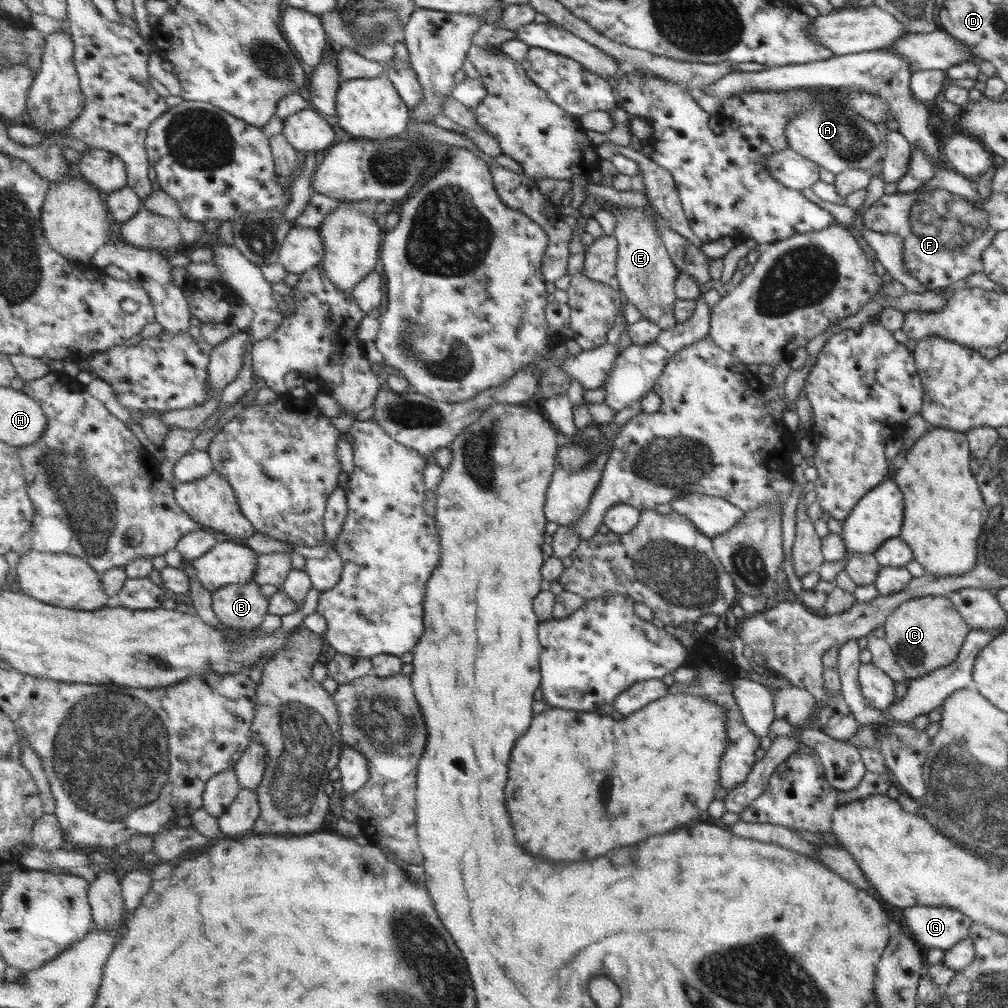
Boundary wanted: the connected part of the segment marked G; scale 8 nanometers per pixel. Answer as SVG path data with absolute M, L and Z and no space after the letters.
M910 906L902 908L908 929L924 949L945 951L968 937L972 920L958 910L940 906Z

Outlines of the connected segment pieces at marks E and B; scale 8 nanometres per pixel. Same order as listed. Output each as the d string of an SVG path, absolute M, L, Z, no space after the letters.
M623 207L613 211L616 217L614 237L618 240L617 280L624 298L634 304L645 319L652 320L662 330L673 328L678 323L674 313L677 302L676 281L680 270L675 266L666 244L663 242L655 216L649 216L641 208Z
M255 581L221 587L212 597L216 616L233 629L254 630L269 613L270 598Z

